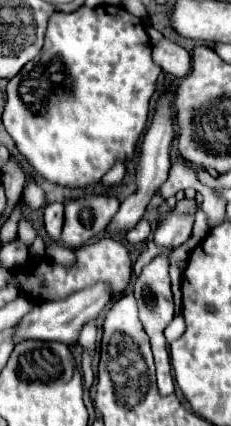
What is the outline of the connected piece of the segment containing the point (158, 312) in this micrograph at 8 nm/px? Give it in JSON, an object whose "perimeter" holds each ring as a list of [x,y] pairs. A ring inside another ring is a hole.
{"perimeter":[[[159,254],[157,258],[153,258],[137,276],[135,286],[133,286],[133,296],[137,300],[139,306],[139,320],[147,332],[151,348],[153,348],[153,356],[155,356],[155,366],[157,366],[157,384],[159,384],[159,392],[161,394],[171,394],[175,384],[173,384],[173,374],[171,374],[171,360],[169,360],[169,350],[167,350],[167,340],[163,330],[167,328],[167,324],[173,320],[175,308],[173,308],[173,294],[171,294],[171,282],[169,282],[169,256],[167,254]]]}

